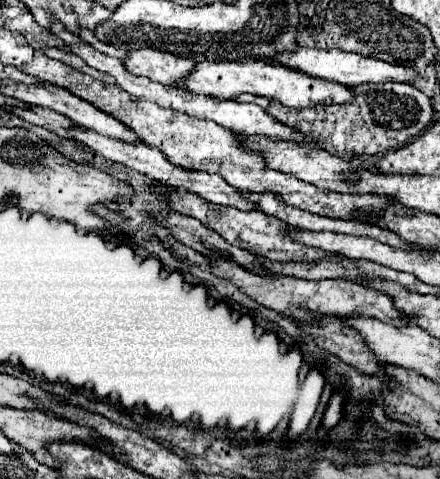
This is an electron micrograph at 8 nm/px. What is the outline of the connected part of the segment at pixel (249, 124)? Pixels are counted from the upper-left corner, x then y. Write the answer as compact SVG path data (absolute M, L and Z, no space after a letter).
M53 22L51 28L49 28L55 36L59 36L73 54L77 54L79 58L83 58L91 68L99 70L99 72L105 72L105 74L111 74L117 82L117 86L121 86L125 92L131 92L133 96L139 96L139 98L145 98L145 100L153 100L157 104L163 104L167 108L175 108L179 112L185 112L189 116L195 116L195 118L207 118L207 120L213 120L217 122L219 126L223 128L229 128L229 130L237 130L237 132L247 132L247 134L263 134L263 136L269 136L269 138L281 138L281 140L311 140L307 136L299 136L299 132L295 132L293 128L287 128L283 126L281 122L273 120L265 110L261 110L259 106L255 104L241 104L241 102L235 102L235 100L219 100L219 98L213 98L213 96L203 96L203 94L193 94L193 92L187 92L187 90L181 90L181 88L173 88L173 86L165 86L165 84L159 84L159 82L153 82L153 80L147 80L147 78L139 78L139 76L131 76L125 68L123 68L123 62L119 58L111 58L107 54L101 54L97 52L93 46L85 44L77 34L69 32L61 22Z

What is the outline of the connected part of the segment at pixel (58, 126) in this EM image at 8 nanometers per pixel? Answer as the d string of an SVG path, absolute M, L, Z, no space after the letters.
M31 106L31 108L7 108L9 112L17 114L19 118L35 124L35 126L41 126L45 130L51 130L59 136L63 136L63 128L67 128L67 124L71 124L65 116L59 116L55 110L49 110L49 108L41 108L41 106Z

